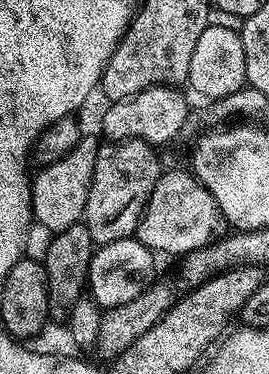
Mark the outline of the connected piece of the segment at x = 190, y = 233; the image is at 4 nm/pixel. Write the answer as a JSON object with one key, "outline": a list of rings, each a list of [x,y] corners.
{"outline":[[[165,170],[148,198],[148,204],[136,227],[135,238],[153,253],[160,251],[164,255],[189,255],[194,249],[202,249],[208,243],[214,243],[226,231],[226,220],[218,209],[218,201],[196,179],[191,170]]]}

